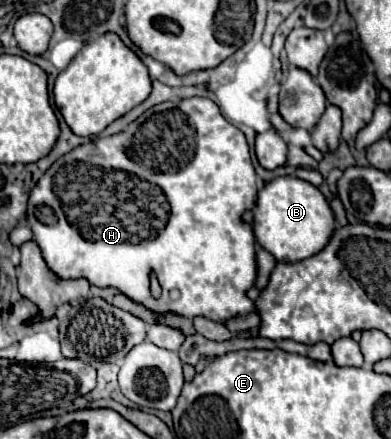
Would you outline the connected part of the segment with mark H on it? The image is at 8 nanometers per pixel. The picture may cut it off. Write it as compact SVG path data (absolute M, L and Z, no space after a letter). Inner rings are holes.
M187 98L187 100L181 100L181 102L169 102L169 104L165 102L161 106L165 106L165 108L151 110L151 114L139 116L129 126L127 132L117 134L117 140L99 138L97 142L89 142L89 144L81 146L83 156L61 156L41 176L41 180L31 190L31 196L29 196L27 222L33 230L35 242L41 248L43 260L47 262L49 270L53 274L57 274L57 278L61 278L61 280L85 278L93 286L115 288L121 294L125 294L127 298L131 298L133 302L149 308L155 314L175 312L175 314L185 316L185 318L203 316L203 318L209 318L213 322L223 322L225 324L227 320L231 320L235 316L245 316L245 314L257 312L257 308L253 308L253 300L247 296L247 290L251 286L255 286L255 280L257 280L257 242L255 242L255 234L253 234L251 224L243 222L243 218L241 218L243 212L253 208L255 200L257 200L257 174L255 174L255 168L253 168L251 158L249 158L249 146L247 146L245 134L239 128L235 128L233 124L229 124L221 116L219 106L209 98ZM151 272L155 272L155 276L157 276L157 280L163 288L163 296L159 300L155 300L149 292L149 274Z

